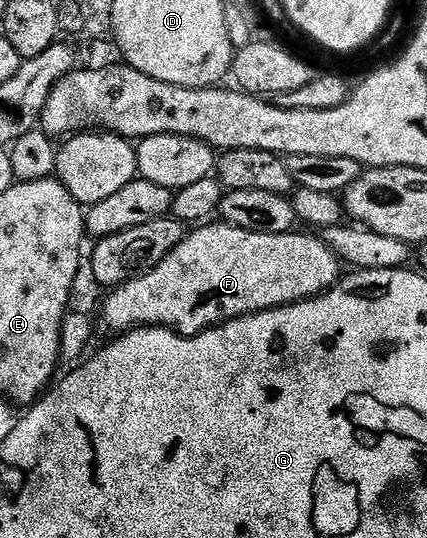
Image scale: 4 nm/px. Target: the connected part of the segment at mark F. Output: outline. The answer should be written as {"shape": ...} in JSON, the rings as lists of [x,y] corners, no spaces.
{"shape":[[[221,220],[199,225],[191,229],[185,240],[172,248],[172,252],[168,252],[160,264],[121,286],[113,287],[100,306],[102,322],[113,332],[137,330],[140,326],[164,326],[177,334],[193,336],[211,330],[213,326],[231,322],[234,318],[259,314],[261,310],[271,310],[293,302],[305,302],[307,298],[325,294],[343,277],[343,263],[321,237],[313,233],[298,233],[268,236],[264,232],[248,232],[244,228],[229,226]]]}

